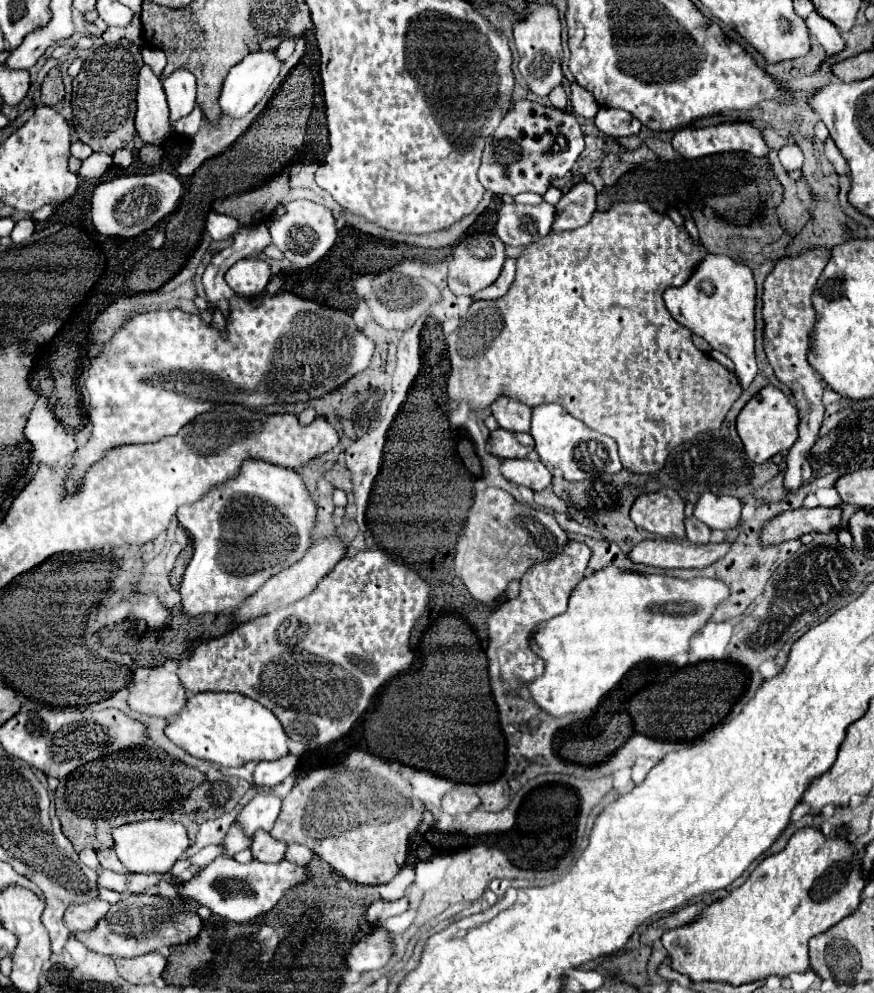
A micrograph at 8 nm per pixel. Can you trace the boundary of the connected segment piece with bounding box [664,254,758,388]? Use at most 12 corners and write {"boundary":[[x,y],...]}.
{"boundary":[[708,254],[664,292],[674,320],[736,364],[754,358],[750,268]]}

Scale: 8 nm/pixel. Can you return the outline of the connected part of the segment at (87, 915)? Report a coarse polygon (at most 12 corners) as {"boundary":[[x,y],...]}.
{"boundary":[[96,898],[64,914],[70,932],[92,930],[110,904]]}

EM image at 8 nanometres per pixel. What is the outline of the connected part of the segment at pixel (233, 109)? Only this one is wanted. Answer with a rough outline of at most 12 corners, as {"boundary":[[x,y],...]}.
{"boundary":[[248,54],[232,66],[218,98],[222,116],[246,116],[282,62]]}

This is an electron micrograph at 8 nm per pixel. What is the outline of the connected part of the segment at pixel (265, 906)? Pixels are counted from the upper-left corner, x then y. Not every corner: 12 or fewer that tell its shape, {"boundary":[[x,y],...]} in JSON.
{"boundary":[[218,856],[176,896],[232,922],[266,914],[304,866]]}

